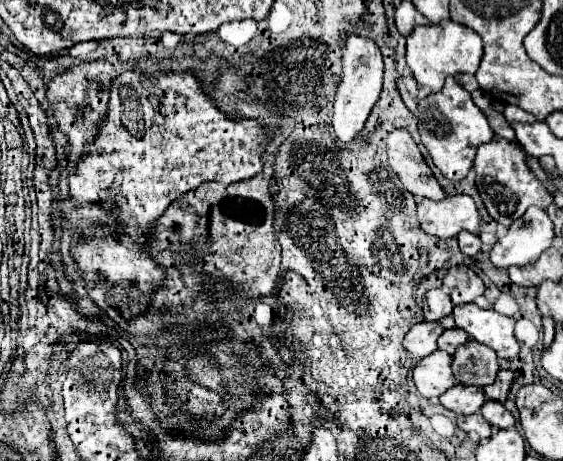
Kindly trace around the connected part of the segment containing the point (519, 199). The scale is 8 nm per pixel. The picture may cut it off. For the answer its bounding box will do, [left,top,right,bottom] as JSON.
[473,136,547,226]

